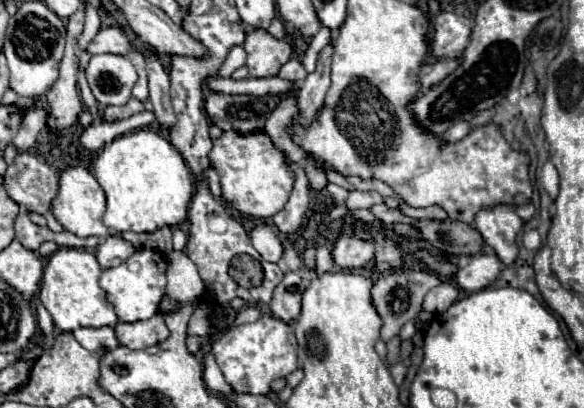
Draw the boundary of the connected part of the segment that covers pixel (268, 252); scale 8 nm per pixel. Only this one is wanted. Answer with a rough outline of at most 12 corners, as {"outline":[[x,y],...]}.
{"outline":[[256,225],[250,233],[262,259],[278,263],[282,243],[268,225]]}

